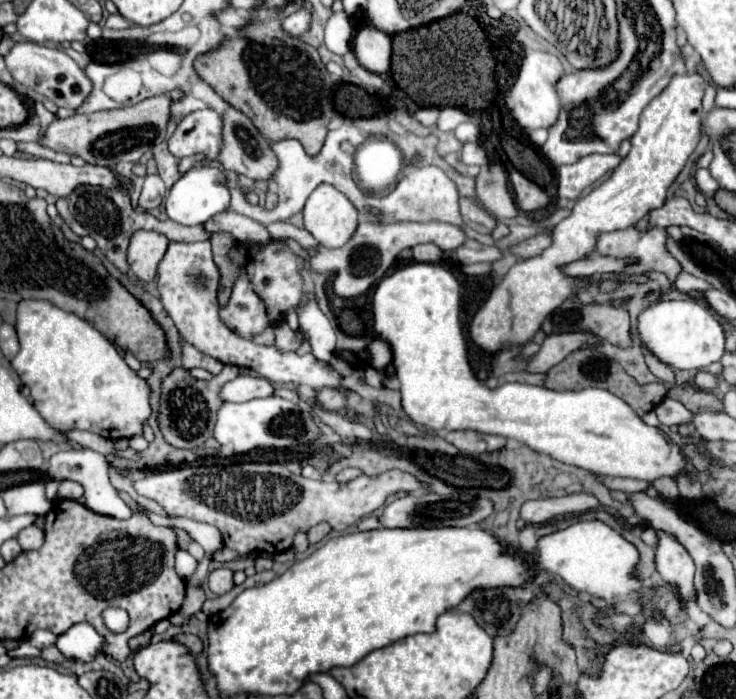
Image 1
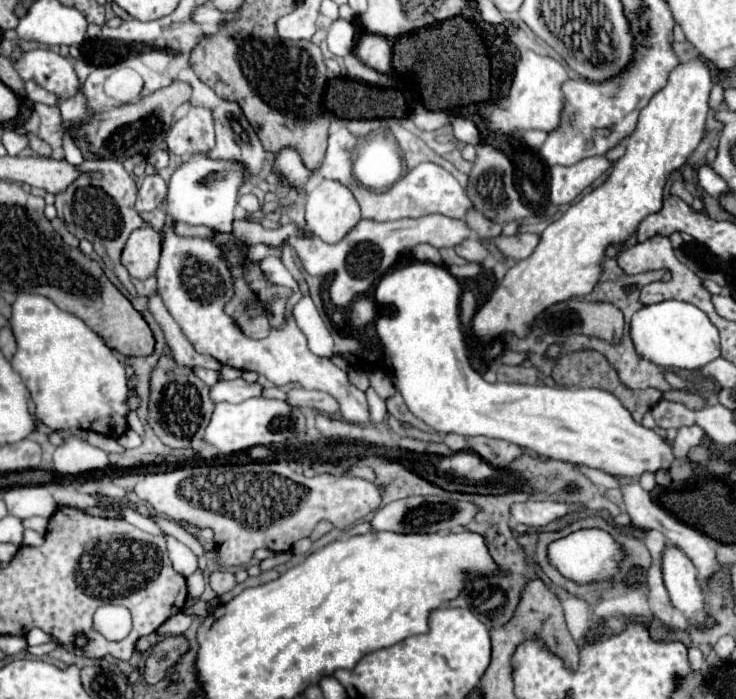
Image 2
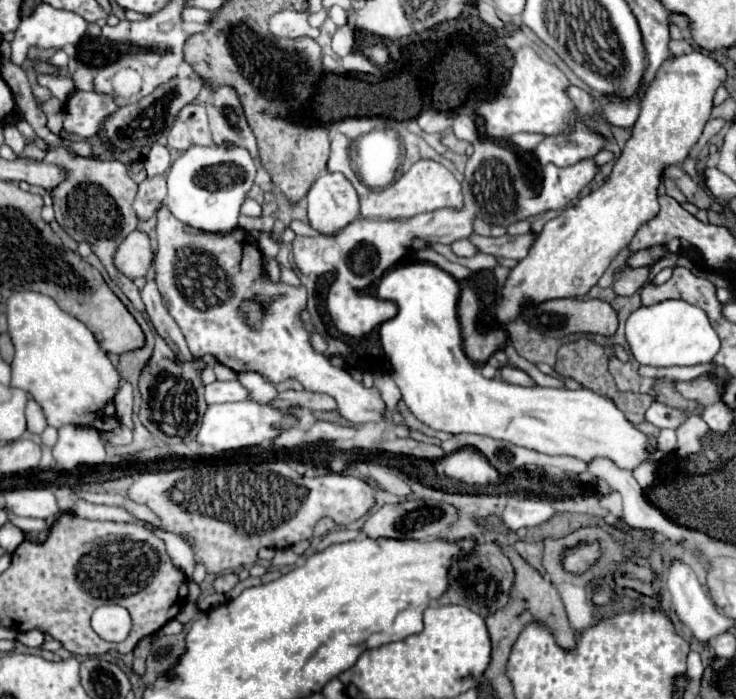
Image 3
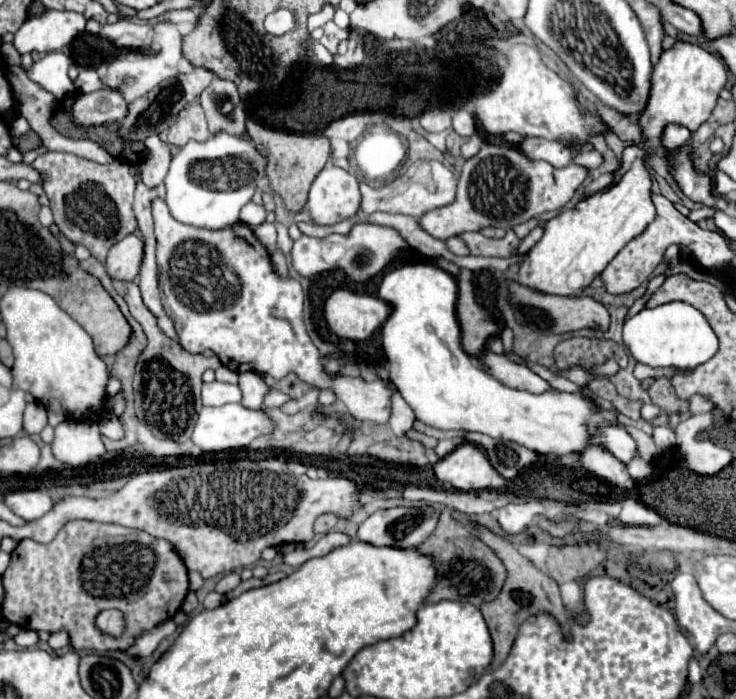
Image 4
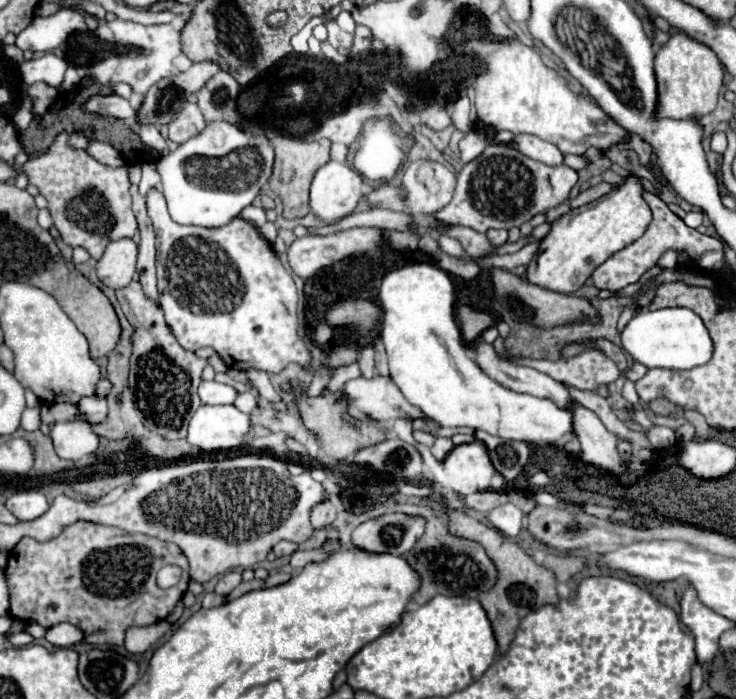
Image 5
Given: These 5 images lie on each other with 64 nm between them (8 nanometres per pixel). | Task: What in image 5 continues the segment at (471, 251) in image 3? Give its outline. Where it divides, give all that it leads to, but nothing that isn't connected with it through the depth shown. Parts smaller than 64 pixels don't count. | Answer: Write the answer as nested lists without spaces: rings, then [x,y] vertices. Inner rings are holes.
[[[440,236],[438,246],[442,252],[446,252],[450,256],[464,256],[464,248],[460,248],[460,242],[452,240],[450,236]]]

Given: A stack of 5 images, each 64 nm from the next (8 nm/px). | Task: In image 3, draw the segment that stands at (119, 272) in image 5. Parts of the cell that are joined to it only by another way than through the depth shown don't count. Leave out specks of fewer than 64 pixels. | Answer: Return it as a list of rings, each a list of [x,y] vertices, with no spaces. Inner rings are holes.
[[[134,230],[126,236],[126,240],[114,252],[114,266],[118,272],[128,276],[130,280],[142,278],[150,272],[154,252],[152,242],[144,232]]]

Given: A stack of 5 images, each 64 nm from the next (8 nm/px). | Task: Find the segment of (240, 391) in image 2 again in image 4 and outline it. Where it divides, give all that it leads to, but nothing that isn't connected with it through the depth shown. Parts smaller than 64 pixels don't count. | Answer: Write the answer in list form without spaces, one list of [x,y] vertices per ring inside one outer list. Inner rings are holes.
[[[210,382],[202,386],[202,402],[204,406],[222,406],[230,402],[240,402],[242,394],[236,384],[226,384],[226,382]]]

